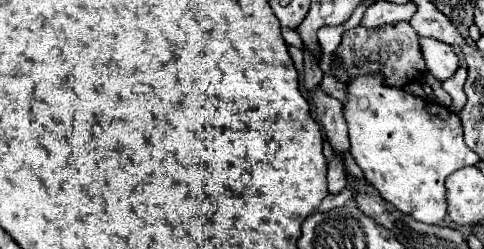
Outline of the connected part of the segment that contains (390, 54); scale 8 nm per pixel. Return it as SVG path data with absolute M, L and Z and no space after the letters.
M400 22L400 24L390 24L384 28L374 28L374 30L364 30L362 26L356 30L350 30L344 34L342 44L334 52L332 60L332 76L344 84L350 84L350 72L348 66L352 64L362 64L362 62L372 62L376 60L382 70L380 74L384 76L384 82L388 86L406 86L420 78L426 72L426 64L422 58L422 48L420 48L420 36L414 32L410 22Z

